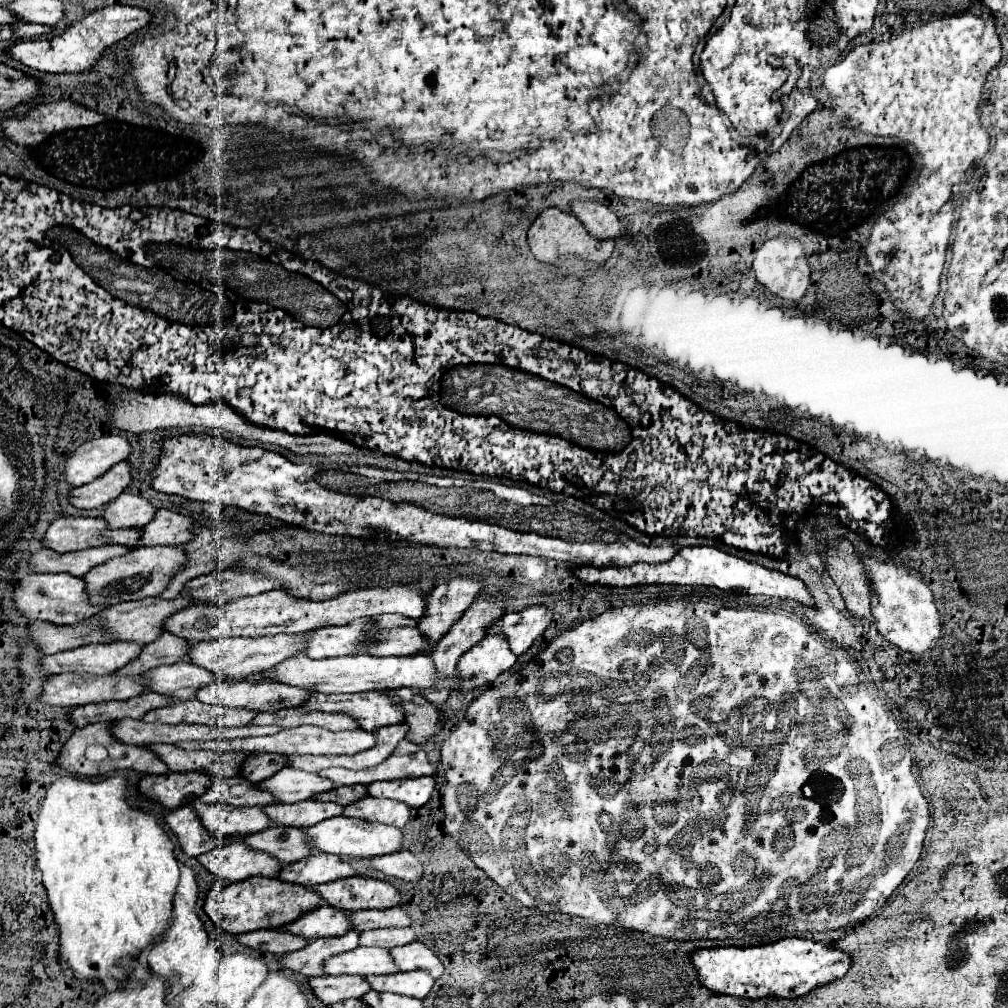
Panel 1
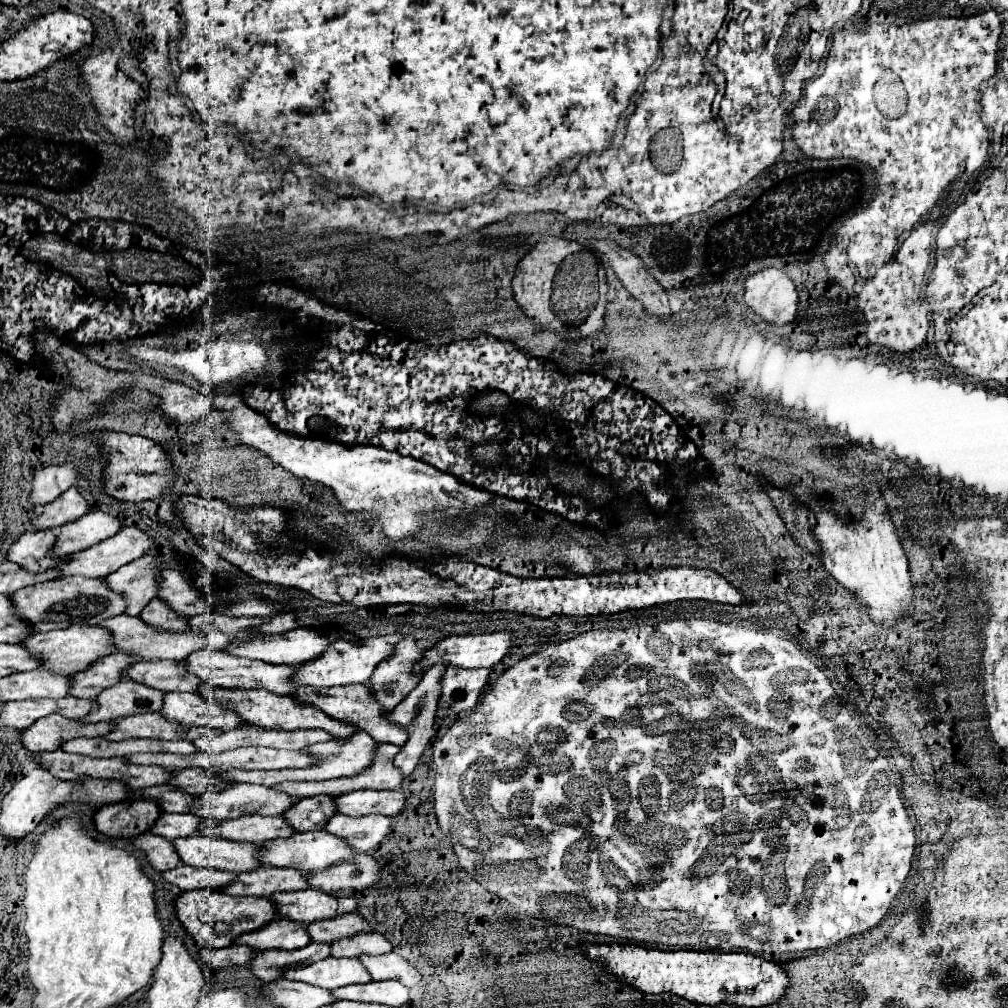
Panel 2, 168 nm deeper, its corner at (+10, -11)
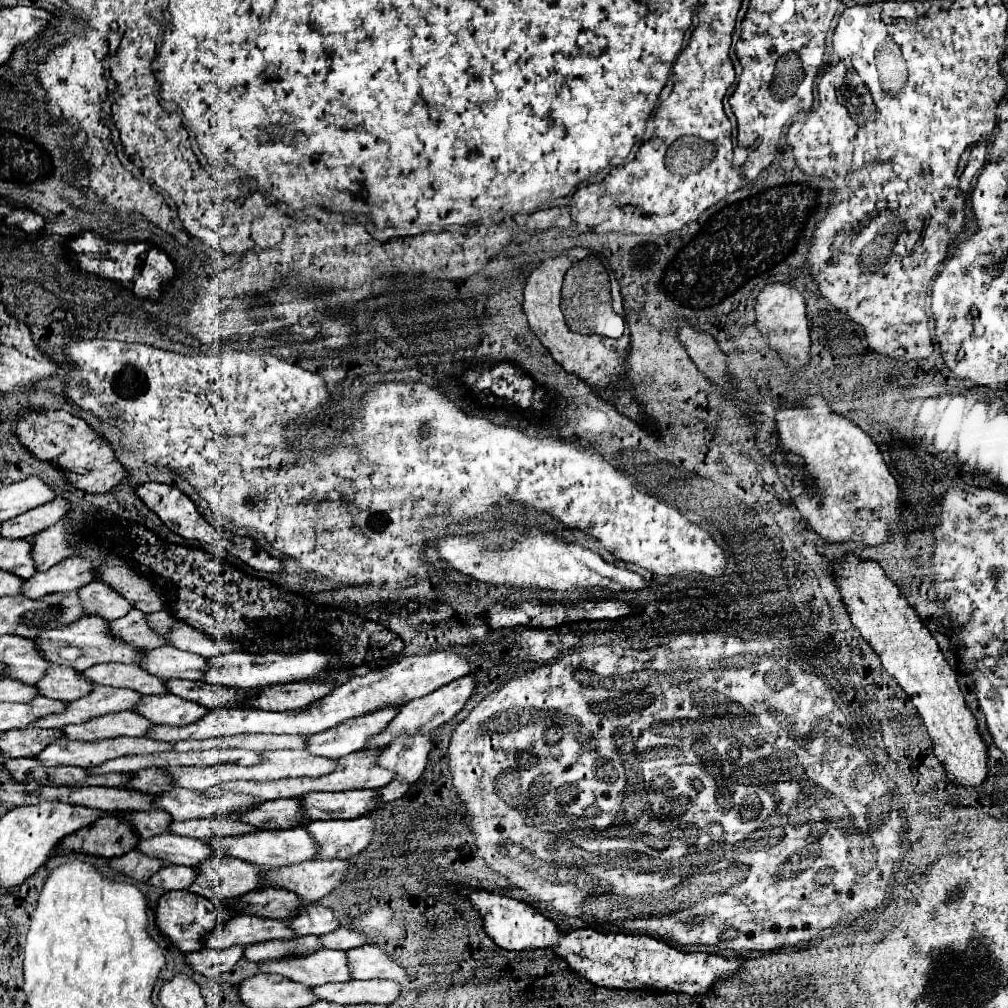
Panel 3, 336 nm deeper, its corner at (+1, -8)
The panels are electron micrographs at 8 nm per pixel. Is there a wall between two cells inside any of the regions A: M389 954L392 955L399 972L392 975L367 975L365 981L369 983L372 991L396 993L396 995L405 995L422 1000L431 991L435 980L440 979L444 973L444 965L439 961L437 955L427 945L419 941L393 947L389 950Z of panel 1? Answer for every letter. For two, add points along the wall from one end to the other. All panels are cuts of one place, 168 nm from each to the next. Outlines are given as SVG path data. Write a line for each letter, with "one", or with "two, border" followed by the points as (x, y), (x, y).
A: two, border (399, 972), (420, 969), (427, 972), (434, 980)

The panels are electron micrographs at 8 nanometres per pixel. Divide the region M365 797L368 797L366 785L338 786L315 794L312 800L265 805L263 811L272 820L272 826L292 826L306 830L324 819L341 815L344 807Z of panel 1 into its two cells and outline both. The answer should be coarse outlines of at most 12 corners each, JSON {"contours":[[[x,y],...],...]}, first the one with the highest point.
{"contours":[[[366,785],[338,786],[312,801],[347,807],[367,796]],[[306,800],[265,805],[272,826],[306,830],[344,807]]]}

